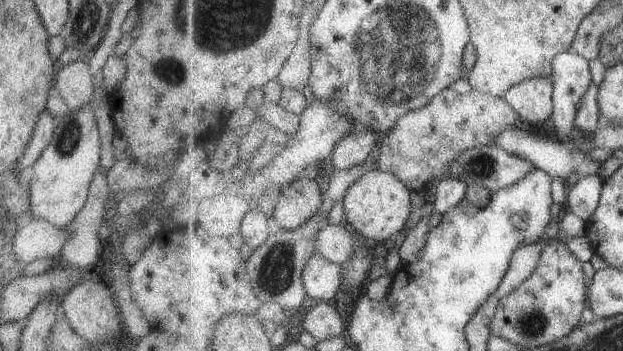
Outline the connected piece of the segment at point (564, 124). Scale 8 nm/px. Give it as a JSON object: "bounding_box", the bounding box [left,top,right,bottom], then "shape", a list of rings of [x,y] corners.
{"bounding_box":[549,50,593,149],"shape":[[[573,50],[561,53],[553,61],[553,74],[550,80],[554,86],[553,102],[555,108],[549,123],[554,124],[554,128],[561,135],[560,141],[564,145],[567,145],[570,149],[578,149],[570,139],[570,135],[574,128],[577,113],[579,112],[578,104],[580,105],[582,98],[593,82],[590,60],[583,58]]]}

